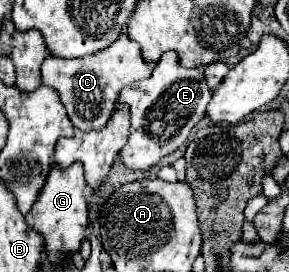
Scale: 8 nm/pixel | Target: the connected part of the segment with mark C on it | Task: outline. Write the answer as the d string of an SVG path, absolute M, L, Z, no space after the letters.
M122 33L112 47L106 47L96 55L86 55L84 59L56 59L54 55L48 55L42 63L42 83L58 91L74 127L88 131L102 127L110 119L118 93L124 85L152 75L152 69L154 63L144 61L140 47L132 43L126 33Z

